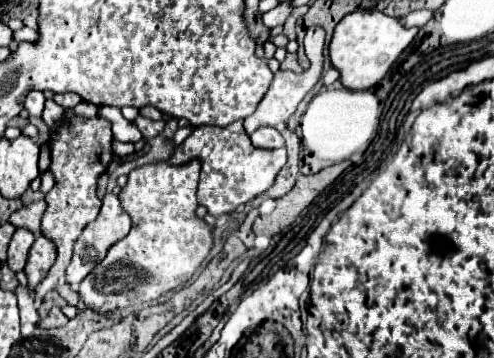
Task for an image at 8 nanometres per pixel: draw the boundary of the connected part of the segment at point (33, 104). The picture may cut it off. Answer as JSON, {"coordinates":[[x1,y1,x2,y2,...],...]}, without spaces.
{"coordinates":[[39,90,29,92,29,96,27,96,27,100,25,100,25,108,27,108,29,116,41,118,41,114,43,114,43,110,45,110,45,94,39,92]]}

